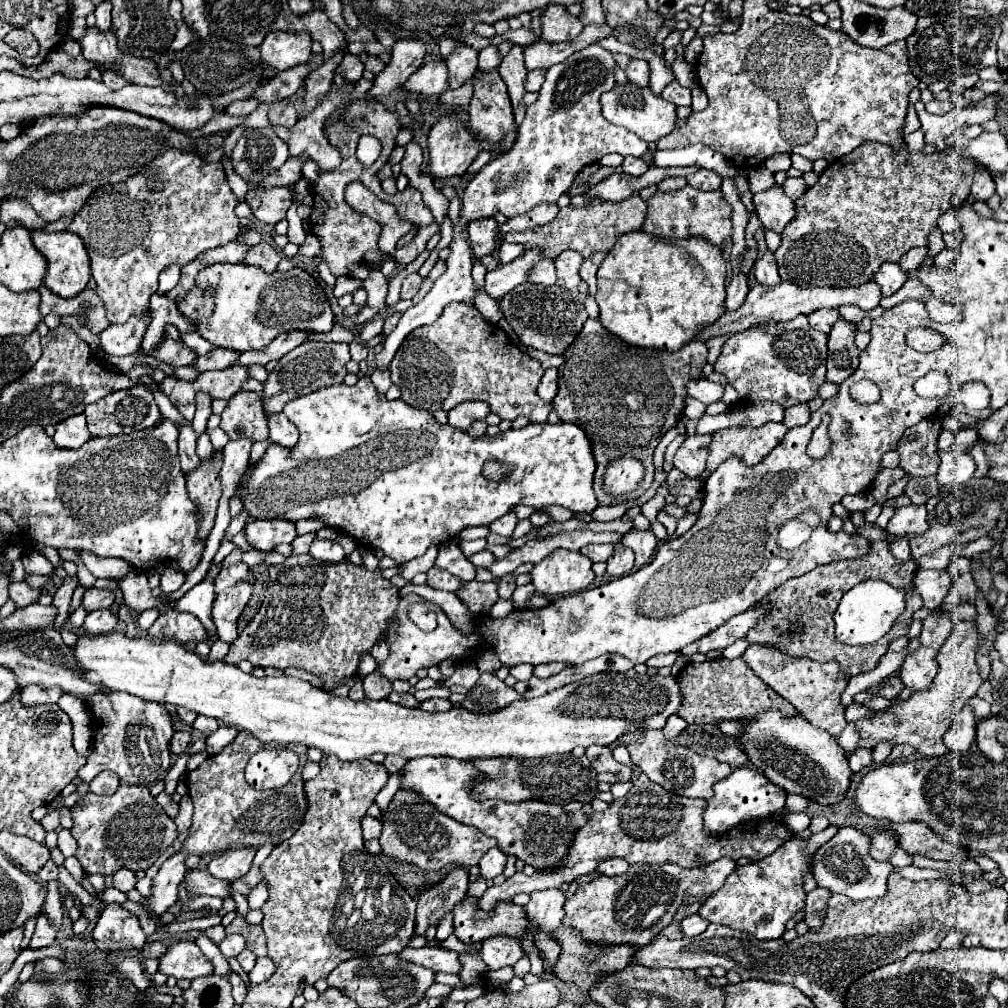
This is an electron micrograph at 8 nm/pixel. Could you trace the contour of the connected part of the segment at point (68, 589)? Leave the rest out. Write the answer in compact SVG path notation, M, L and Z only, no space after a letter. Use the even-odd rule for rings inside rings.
M66 578L64 584L56 590L54 594L54 600L52 600L52 606L58 610L56 618L54 618L54 628L60 630L66 620L68 620L68 614L70 614L70 604L72 604L72 592L74 588L78 586L78 578Z

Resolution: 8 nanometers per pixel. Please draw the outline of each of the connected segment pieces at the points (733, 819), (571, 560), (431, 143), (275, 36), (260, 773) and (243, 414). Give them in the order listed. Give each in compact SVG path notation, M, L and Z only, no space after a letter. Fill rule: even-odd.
M738 768L728 778L724 778L724 782L716 784L714 796L708 800L708 810L704 812L704 830L718 834L736 826L736 822L746 822L748 818L766 818L768 814L776 814L784 808L784 804L786 804L786 792L780 786L768 782L768 778L764 778L754 770Z
M556 548L528 572L536 594L568 596L586 590L594 582L592 560L582 552Z
M454 118L438 120L428 134L428 172L432 178L464 176L480 152L480 142Z
M270 32L262 44L260 54L262 62L278 72L294 68L310 58L312 38L308 34L292 34L292 32Z
M258 750L246 764L246 780L256 790L284 786L298 768L298 756L288 750Z
M236 392L226 402L228 404L222 412L220 428L230 436L230 440L236 440L236 438L266 440L268 438L262 398L256 392Z

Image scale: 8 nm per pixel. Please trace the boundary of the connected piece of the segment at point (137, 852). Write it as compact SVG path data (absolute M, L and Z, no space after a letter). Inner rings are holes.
M120 784L118 790L112 796L98 796L94 792L88 792L80 804L72 806L72 820L74 820L74 826L72 826L70 832L78 842L76 858L80 860L86 874L114 876L120 868L128 868L128 870L134 870L134 872L148 870L178 836L176 834L176 824L156 804L148 786Z

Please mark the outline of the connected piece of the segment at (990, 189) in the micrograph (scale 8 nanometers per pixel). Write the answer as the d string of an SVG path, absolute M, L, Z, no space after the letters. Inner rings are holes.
M980 168L972 184L972 202L988 202L994 194L996 190L994 190L992 174L986 168Z

